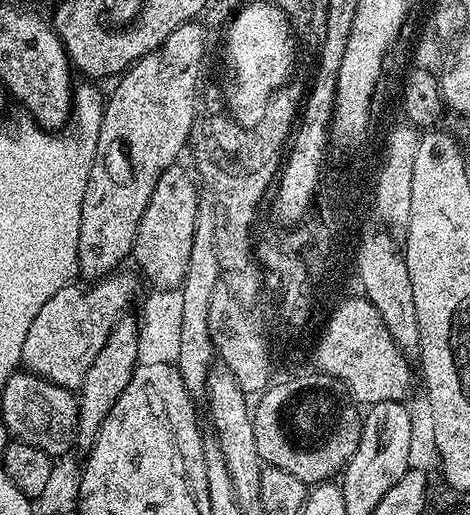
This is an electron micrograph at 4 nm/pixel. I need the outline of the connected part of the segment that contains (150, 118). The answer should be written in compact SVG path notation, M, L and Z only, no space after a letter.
M193 20L191 22L183 22L181 26L174 28L174 32L170 32L170 36L166 36L166 40L157 50L150 52L145 58L140 58L132 63L123 77L115 83L117 86L113 88L112 95L110 93L107 95L102 124L98 132L96 155L86 180L86 192L82 196L82 216L80 217L80 231L78 232L78 264L80 265L78 274L81 279L99 280L107 278L108 275L117 273L123 267L120 265L124 261L129 261L132 249L134 248L134 240L138 236L138 224L142 220L142 212L146 212L146 204L150 204L150 196L154 196L154 184L158 184L158 176L162 176L162 172L166 172L172 166L177 165L179 158L176 157L183 152L184 145L188 142L188 137L193 137L192 125L196 126L198 122L196 119L196 107L198 91L201 89L201 41L206 36L205 27L203 25L200 27L200 24L199 21Z

